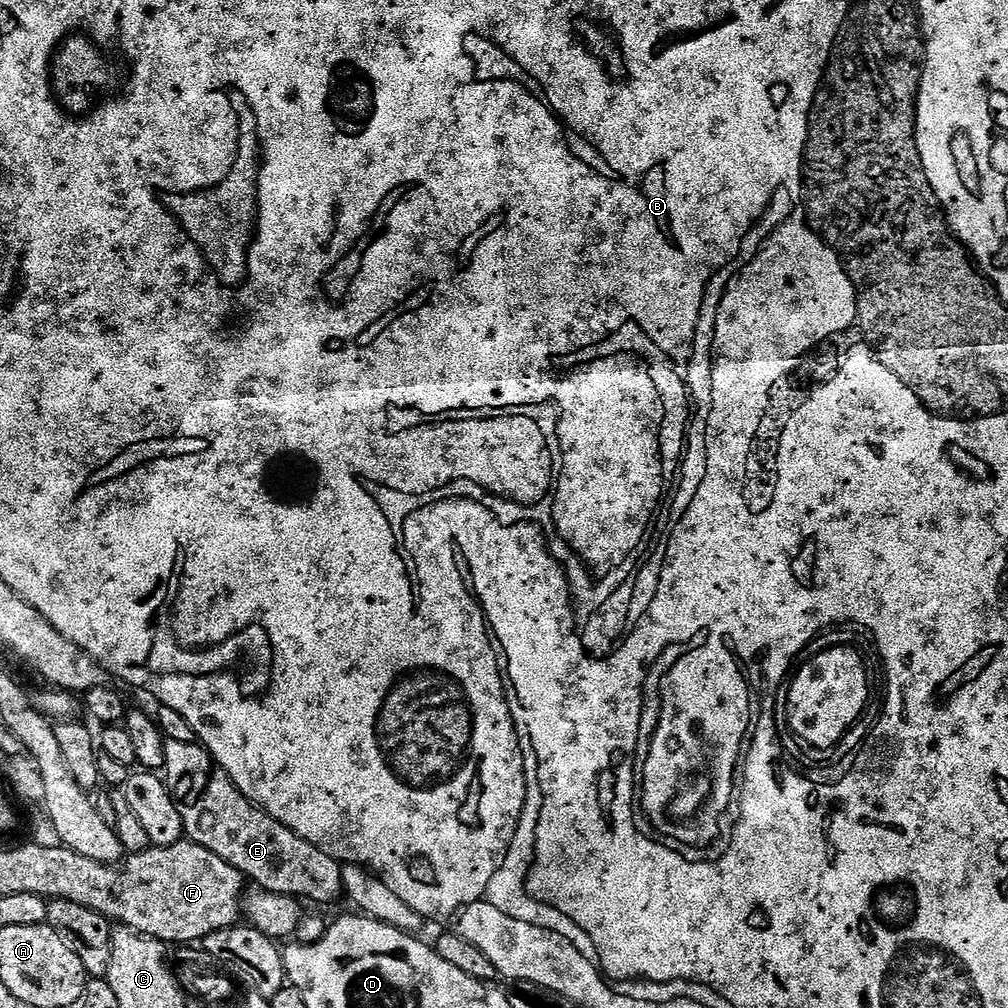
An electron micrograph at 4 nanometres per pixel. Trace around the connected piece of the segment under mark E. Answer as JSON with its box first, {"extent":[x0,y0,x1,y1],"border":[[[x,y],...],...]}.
{"extent":[162,740,344,904],"border":[[[168,740],[164,745],[166,762],[162,772],[170,794],[174,798],[174,806],[178,806],[178,814],[182,814],[184,835],[198,846],[206,846],[210,854],[228,862],[234,870],[244,875],[245,881],[252,880],[257,889],[294,896],[301,901],[313,900],[316,904],[332,904],[336,899],[344,896],[344,883],[342,882],[342,865],[339,860],[330,858],[321,848],[306,842],[306,838],[298,838],[294,830],[282,826],[263,808],[252,803],[236,789],[236,785],[216,763],[208,749],[199,743],[187,744]]]}

